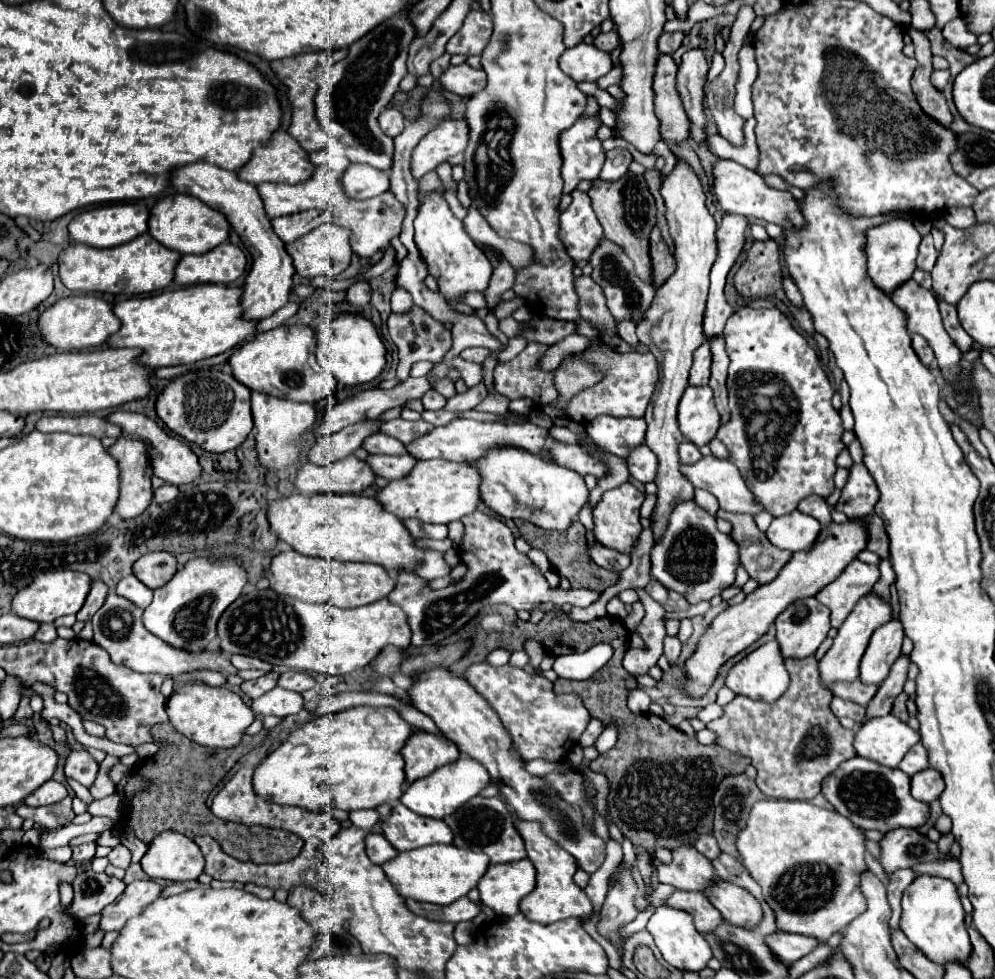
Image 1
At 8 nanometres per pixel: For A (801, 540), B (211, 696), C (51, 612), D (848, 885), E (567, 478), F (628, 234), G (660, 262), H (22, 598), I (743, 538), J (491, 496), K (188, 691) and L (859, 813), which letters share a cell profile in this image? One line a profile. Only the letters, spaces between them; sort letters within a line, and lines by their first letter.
A
B K
C H
D
E J
F
G
I
L

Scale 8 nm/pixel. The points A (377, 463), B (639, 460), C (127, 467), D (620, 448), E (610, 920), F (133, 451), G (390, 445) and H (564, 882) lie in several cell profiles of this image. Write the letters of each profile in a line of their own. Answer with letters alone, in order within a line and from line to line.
A
B
C F
D
E
G
H

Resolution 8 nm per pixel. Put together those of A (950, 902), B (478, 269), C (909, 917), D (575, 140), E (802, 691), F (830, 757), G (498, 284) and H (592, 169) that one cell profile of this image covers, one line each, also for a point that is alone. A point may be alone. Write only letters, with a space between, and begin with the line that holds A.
A C
B
D H
E F
G

